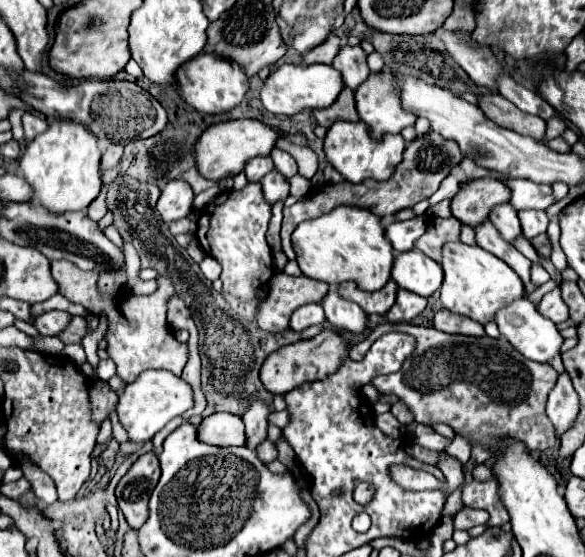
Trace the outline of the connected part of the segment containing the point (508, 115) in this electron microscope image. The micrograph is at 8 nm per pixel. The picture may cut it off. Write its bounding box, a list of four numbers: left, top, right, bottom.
[477,94,545,140]

